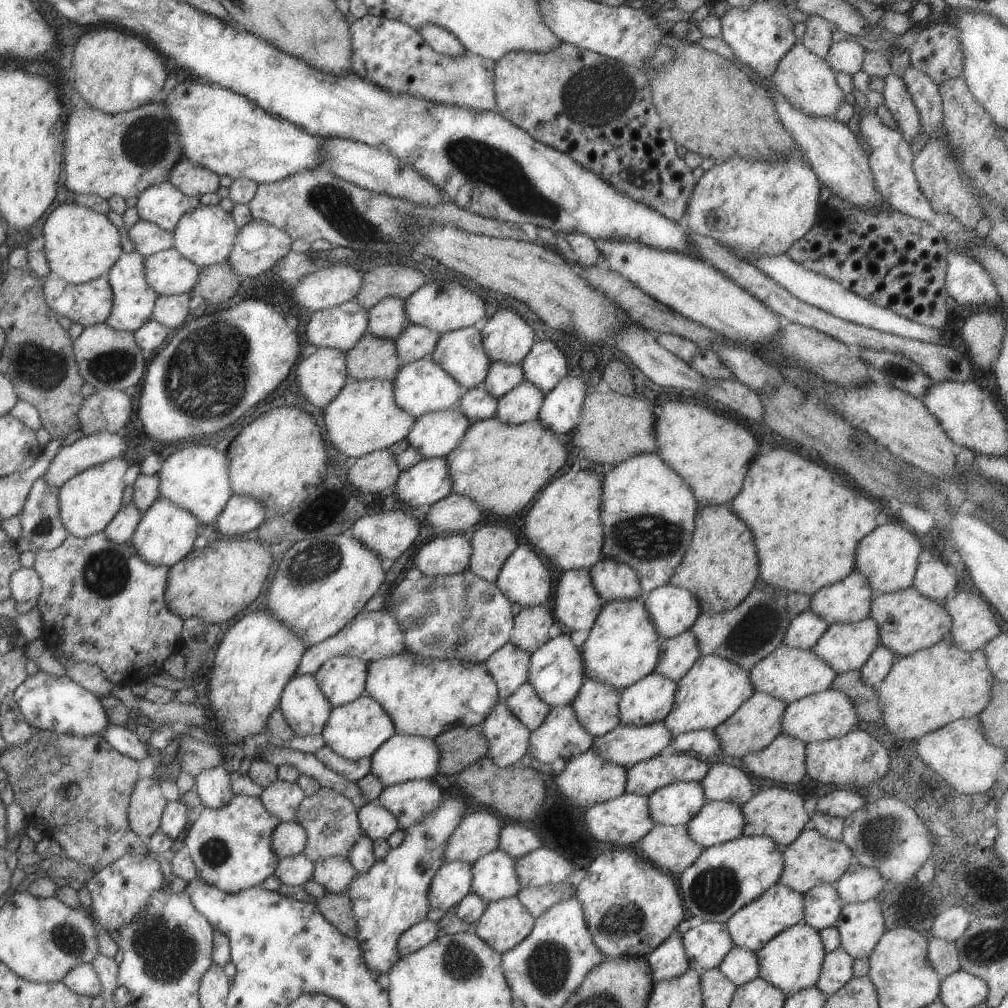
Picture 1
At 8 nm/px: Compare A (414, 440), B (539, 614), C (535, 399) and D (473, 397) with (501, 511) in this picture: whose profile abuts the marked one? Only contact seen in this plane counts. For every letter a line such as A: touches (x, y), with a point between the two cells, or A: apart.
A: touches (459, 441)
B: apart
C: touches (513, 424)
D: touches (482, 419)

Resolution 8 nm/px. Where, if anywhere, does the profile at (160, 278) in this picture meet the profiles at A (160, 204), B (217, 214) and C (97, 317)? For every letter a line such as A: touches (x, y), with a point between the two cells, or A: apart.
A: apart
B: touches (185, 258)
C: apart

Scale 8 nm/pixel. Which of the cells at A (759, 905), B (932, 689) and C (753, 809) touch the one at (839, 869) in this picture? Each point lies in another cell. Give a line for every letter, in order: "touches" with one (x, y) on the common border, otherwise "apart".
A: touches (790, 888)
B: apart
C: touches (796, 838)

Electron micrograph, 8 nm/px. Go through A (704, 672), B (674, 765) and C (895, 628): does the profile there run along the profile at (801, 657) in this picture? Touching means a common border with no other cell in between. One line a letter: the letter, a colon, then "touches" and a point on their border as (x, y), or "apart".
A: touches (750, 681)
B: apart
C: apart

